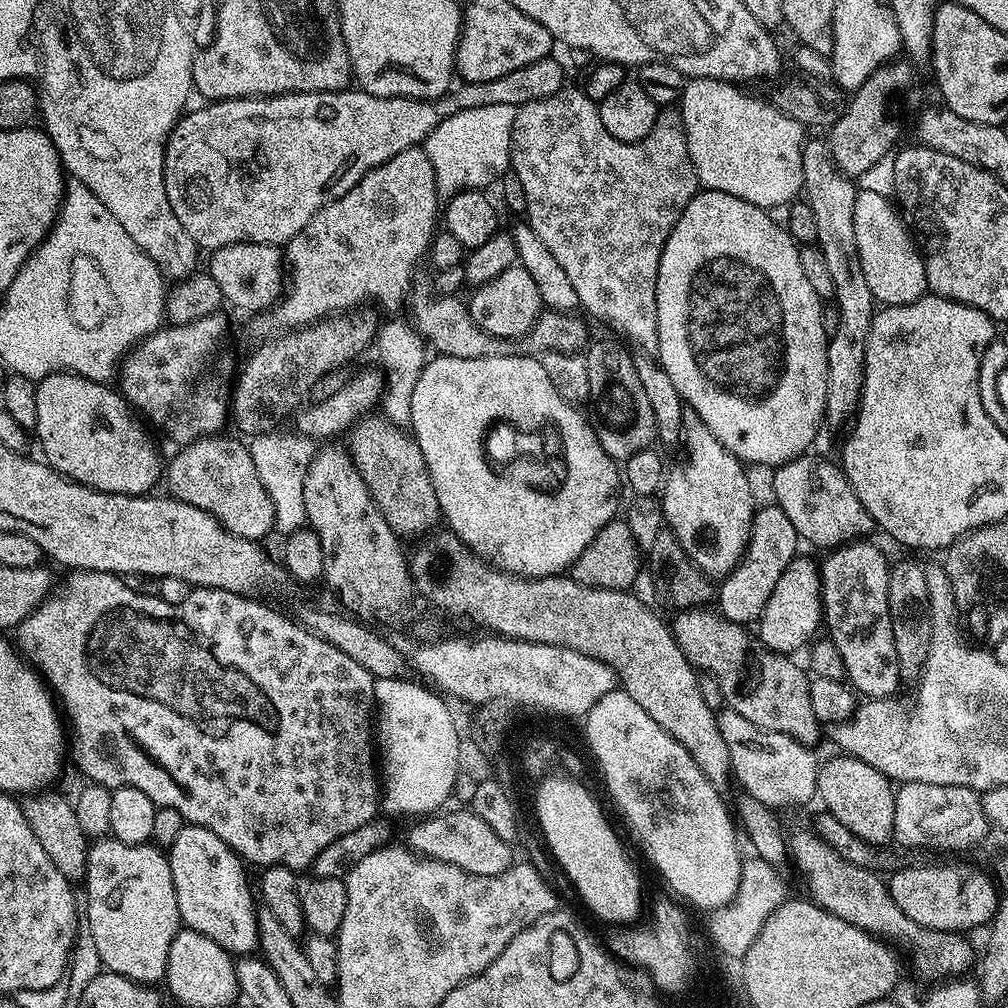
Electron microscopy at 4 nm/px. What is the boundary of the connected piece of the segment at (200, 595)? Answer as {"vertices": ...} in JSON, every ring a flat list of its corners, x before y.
{"vertices":[[72,570,65,576,68,577,64,585,61,588,59,585,54,594,16,625,14,643,20,655,39,671,47,687,58,697,59,707,70,721,70,752,72,748,72,756,85,781,111,789,134,786,142,790,142,794,146,794,157,808,178,810,189,825,218,834,218,838,229,844,237,856,249,865,281,864,298,874,303,873,303,868,304,871,311,869,314,858,318,858,318,853,326,850,334,838,342,838,342,834,350,834,350,830,358,830,358,826,366,826,366,822,377,819,382,804,378,768,372,765,376,707,374,686,377,679,358,666,350,654,344,654,338,646,318,638,318,634,304,627,299,619,292,617,291,620,259,604,256,598,217,588,193,588,186,602,171,604,159,596,136,594,124,586,121,577,114,572]]}

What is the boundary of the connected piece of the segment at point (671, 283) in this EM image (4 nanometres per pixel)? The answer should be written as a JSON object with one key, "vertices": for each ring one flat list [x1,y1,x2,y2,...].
{"vertices":[[700,190,689,202,674,230,670,230,670,238,666,238,666,246,662,250,662,258,658,262,657,282,657,314,658,314,658,363,670,374,670,382,674,382,674,390,678,390,680,399,691,411,702,418,706,430,730,450,745,465,772,464,779,466,794,458,805,455,808,448,816,440,816,431,824,420,826,406,826,350,829,333,824,332,824,312,822,301,814,294,814,286,806,279,800,261,800,248,783,223,775,224,769,213,750,202,742,202,742,198,734,198,734,194,722,194,718,190]]}

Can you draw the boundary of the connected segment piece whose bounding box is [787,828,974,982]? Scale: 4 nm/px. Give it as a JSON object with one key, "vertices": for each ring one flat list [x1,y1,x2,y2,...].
{"vertices":[[800,828,793,836,791,833,787,837,787,850,791,863,796,863,804,875,804,884,808,887,807,899,830,914,866,930,872,936,878,936,901,949,908,948,912,955,912,968,922,979,943,982,949,978,963,977,967,973,964,971,971,964,973,967,972,944,964,940,968,938,958,932,939,932,933,928,918,926,918,922,910,922,910,918,902,914,898,902,890,898,887,883,877,873,862,866,854,866,854,862,846,862,846,858,842,858,838,850,820,839,815,831,808,829,807,832]]}

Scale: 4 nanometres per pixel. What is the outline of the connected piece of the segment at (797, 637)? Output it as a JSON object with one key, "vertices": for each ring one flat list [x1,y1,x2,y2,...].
{"vertices":[[804,554,797,555,796,559,790,562,790,566,786,566,786,570,782,570,778,583,774,585,774,590,770,593,770,602,766,602,766,606,762,610,758,621,758,627,760,627,759,643,763,647,769,648,771,652,796,654,796,651,804,643,807,645,817,635,816,631,821,631,823,614,824,603,820,597,820,570,817,561,815,559,813,561,807,560]]}

